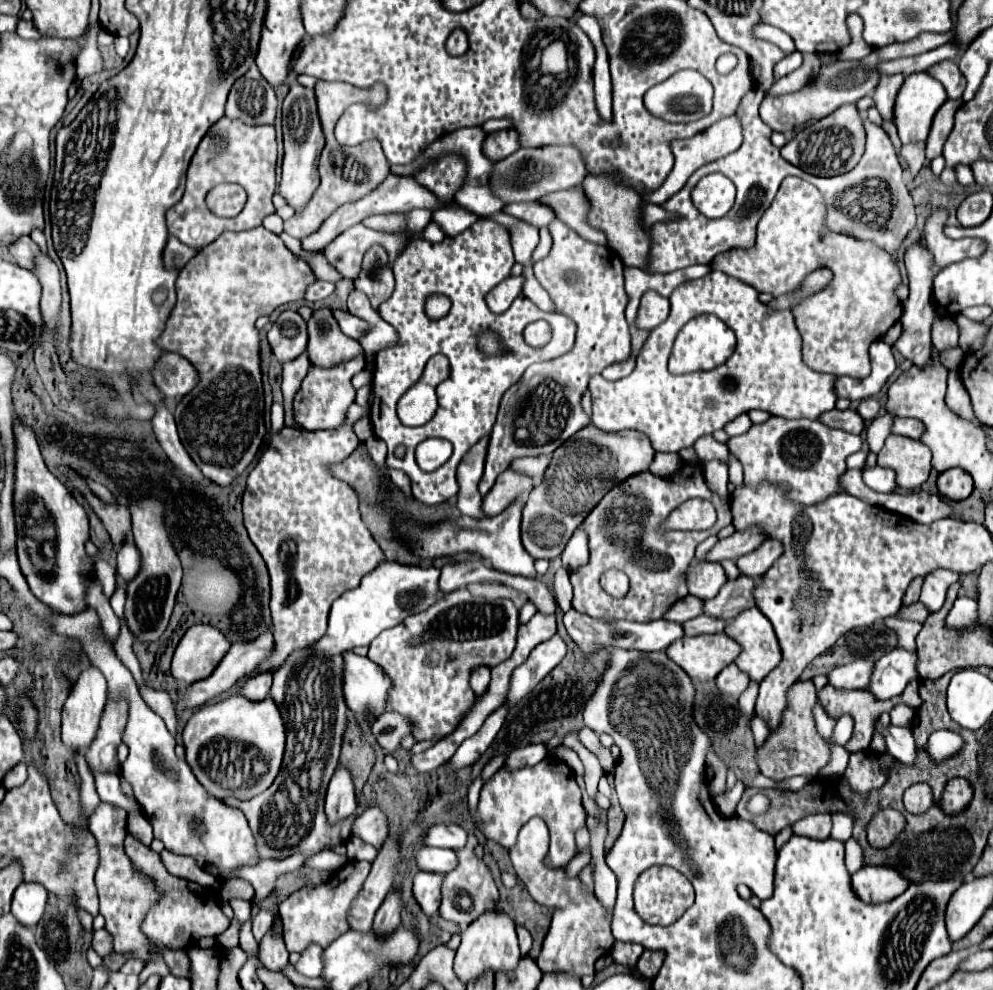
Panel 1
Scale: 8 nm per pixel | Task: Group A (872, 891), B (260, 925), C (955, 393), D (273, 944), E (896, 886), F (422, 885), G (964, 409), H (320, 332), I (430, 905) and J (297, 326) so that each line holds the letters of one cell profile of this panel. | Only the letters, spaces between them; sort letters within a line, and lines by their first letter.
A E
B
C G
D
F I
H
J

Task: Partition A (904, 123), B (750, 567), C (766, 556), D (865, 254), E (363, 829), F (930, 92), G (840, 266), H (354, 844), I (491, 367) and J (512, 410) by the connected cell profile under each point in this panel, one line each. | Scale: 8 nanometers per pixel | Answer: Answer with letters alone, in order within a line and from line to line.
A F
B C
D G
E
H
I
J

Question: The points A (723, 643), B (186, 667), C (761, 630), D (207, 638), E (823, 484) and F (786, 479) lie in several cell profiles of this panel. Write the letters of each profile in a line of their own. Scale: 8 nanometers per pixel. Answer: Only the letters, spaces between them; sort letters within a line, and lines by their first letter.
A
B D
C
E F

